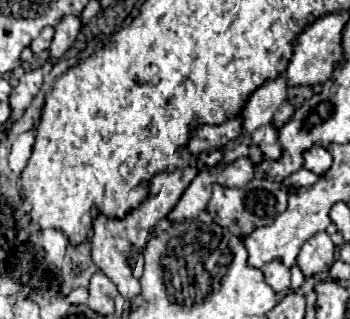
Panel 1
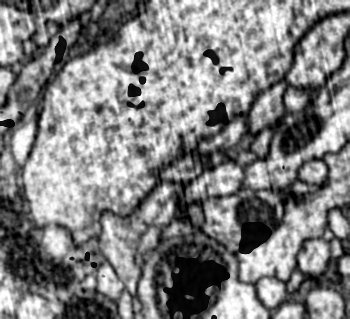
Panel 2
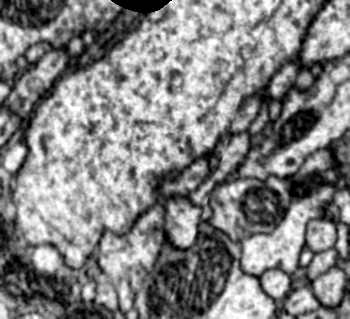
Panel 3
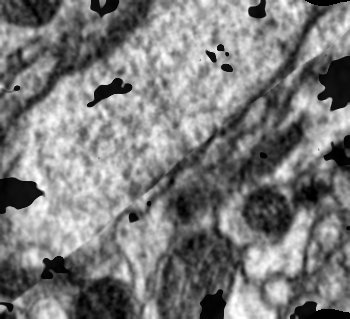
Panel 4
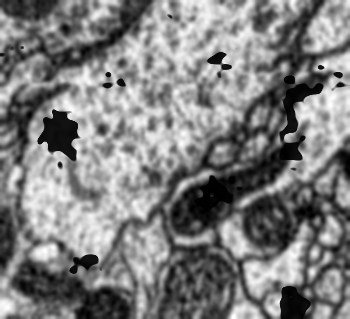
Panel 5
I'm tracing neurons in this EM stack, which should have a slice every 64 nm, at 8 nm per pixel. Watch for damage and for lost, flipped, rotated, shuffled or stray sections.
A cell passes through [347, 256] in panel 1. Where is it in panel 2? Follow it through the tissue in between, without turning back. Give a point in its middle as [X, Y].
[347, 266]

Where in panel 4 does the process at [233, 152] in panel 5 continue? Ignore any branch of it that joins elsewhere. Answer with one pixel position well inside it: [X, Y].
[219, 149]

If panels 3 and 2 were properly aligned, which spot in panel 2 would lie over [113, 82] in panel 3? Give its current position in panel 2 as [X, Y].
[118, 69]

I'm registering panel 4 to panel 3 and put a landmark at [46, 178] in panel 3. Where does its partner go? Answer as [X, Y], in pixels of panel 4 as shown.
[41, 174]

